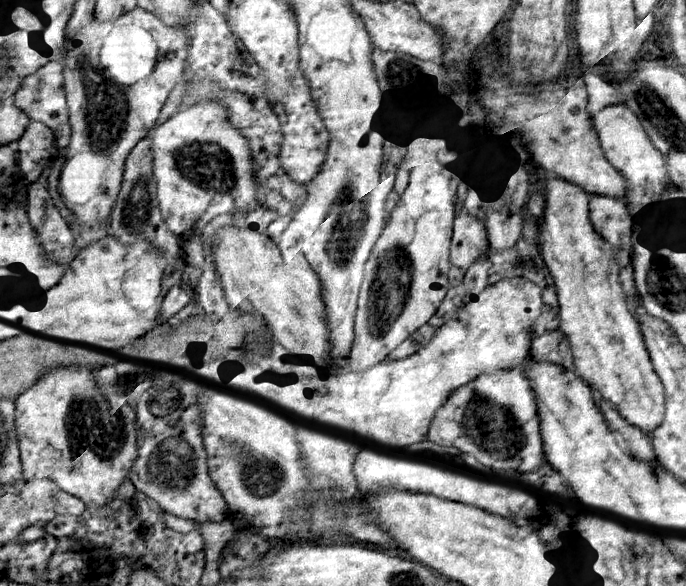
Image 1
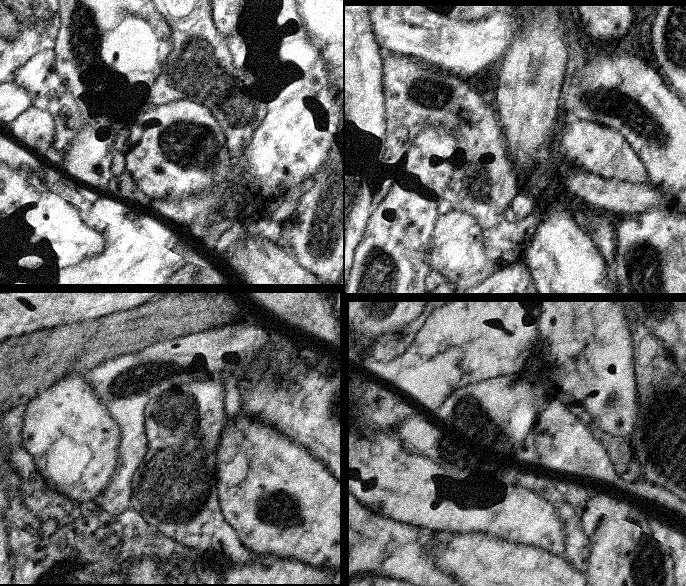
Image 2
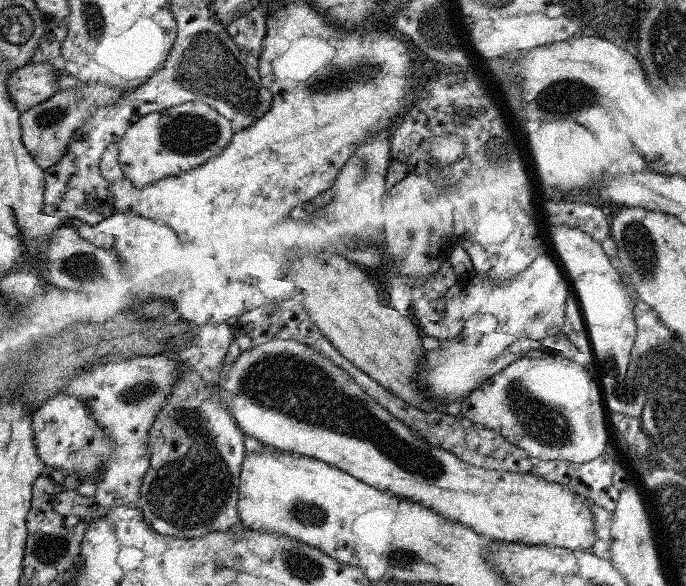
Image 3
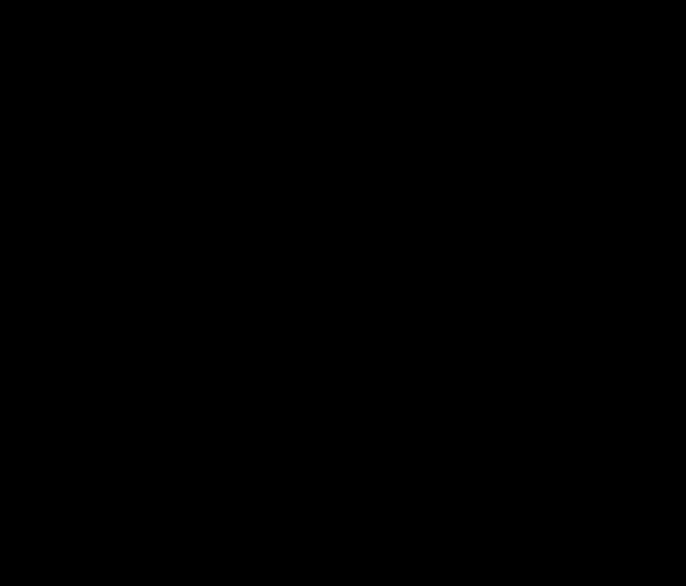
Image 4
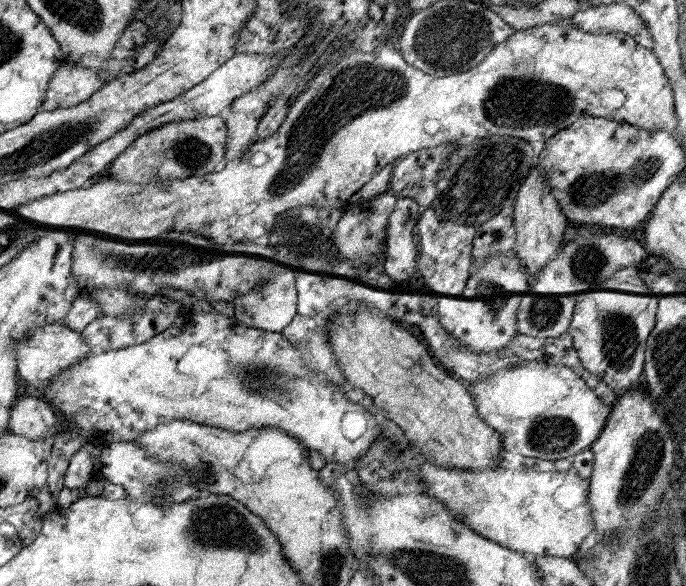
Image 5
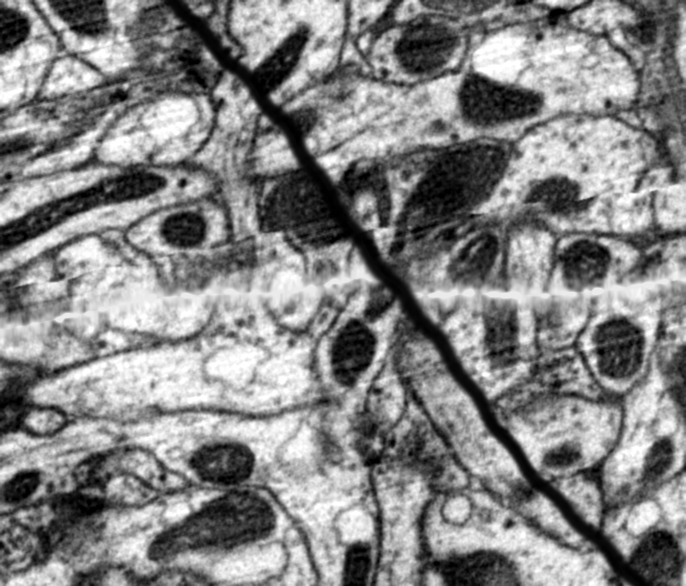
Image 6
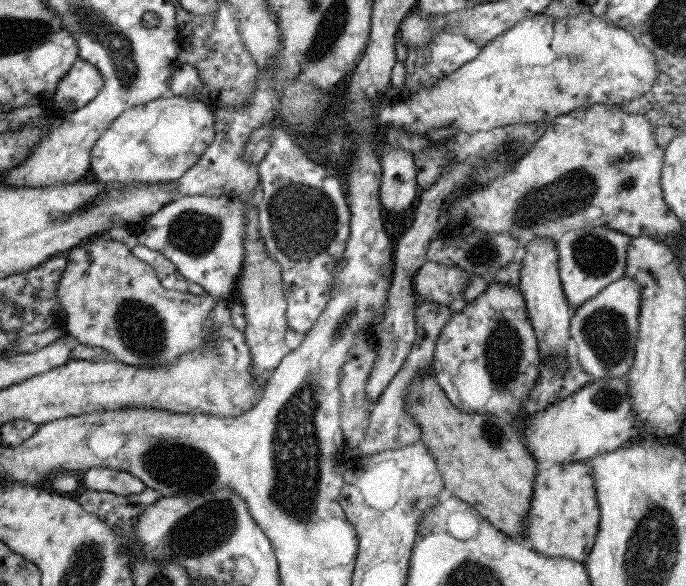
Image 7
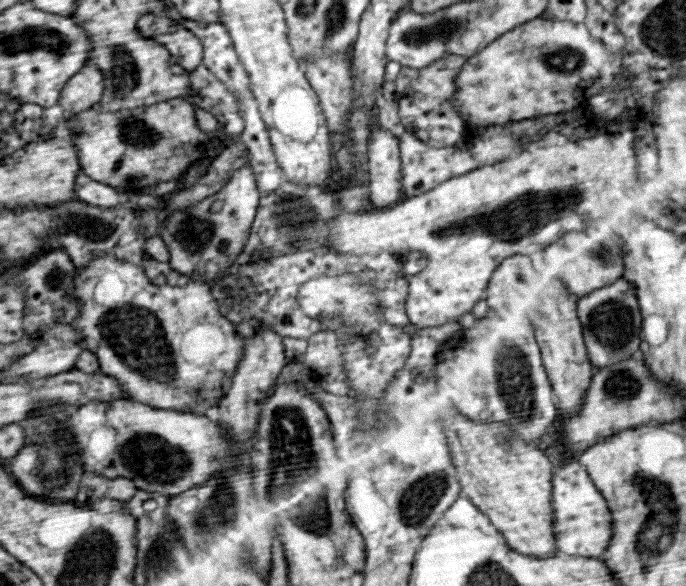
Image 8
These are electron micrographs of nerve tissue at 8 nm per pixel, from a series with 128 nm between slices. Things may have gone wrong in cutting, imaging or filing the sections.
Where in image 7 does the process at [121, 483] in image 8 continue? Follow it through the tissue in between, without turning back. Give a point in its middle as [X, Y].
[99, 479]

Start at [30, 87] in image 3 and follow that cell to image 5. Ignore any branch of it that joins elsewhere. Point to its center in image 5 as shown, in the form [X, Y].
[73, 84]

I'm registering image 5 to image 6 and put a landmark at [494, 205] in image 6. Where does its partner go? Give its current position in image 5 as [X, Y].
[523, 199]

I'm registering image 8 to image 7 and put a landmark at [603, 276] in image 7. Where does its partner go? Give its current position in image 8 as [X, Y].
[607, 272]

